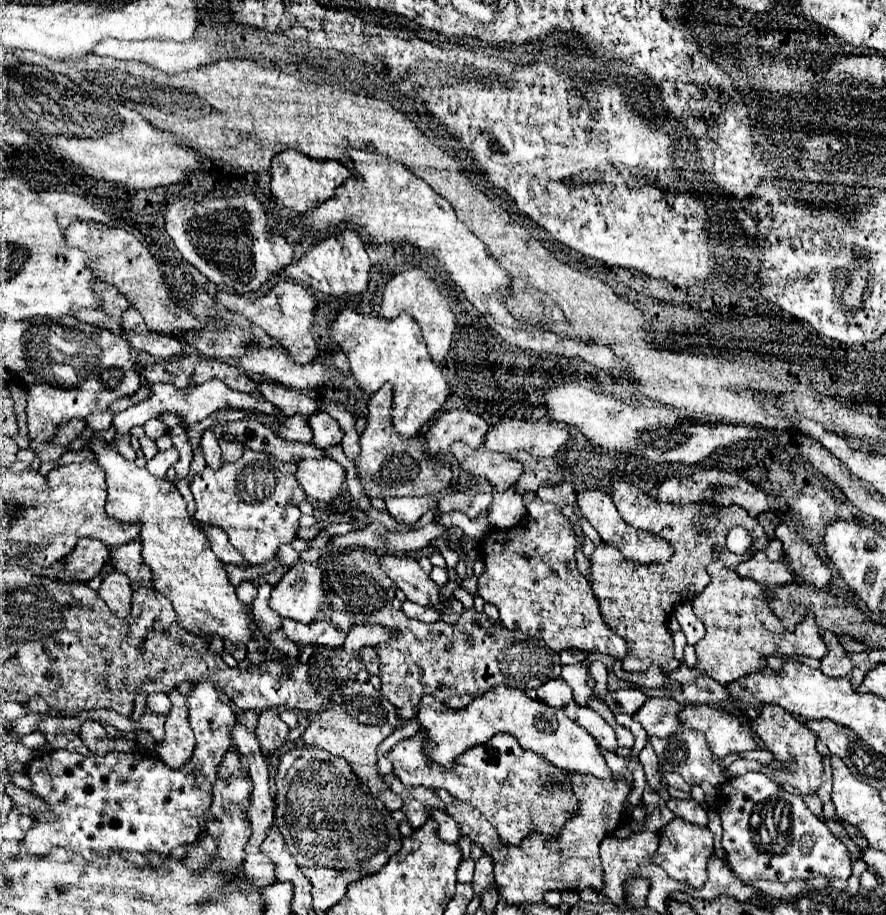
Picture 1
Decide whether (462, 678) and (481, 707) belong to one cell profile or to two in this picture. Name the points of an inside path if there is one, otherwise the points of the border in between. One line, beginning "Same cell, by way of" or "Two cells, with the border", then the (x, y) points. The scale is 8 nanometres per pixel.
Two cells, with the border (448, 706), (453, 709), (468, 707), (468, 704), (471, 704), (476, 698), (483, 696), (487, 689), (499, 684)

